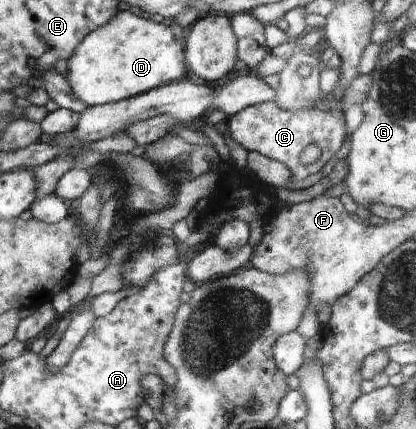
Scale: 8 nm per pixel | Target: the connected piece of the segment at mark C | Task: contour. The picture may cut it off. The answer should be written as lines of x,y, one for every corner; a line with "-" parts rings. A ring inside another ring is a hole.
270,101
243,108
240,112
228,117
226,123
232,140
235,140
248,151
258,151
268,158
284,163
292,172
295,181
289,181
288,188
296,188
296,182
306,178
312,172
319,172
327,162
340,150
342,143
348,138
349,130
344,120
344,112
340,110
320,111
318,108
301,111
286,110
-
316,144
320,154
313,165
300,161
306,146

